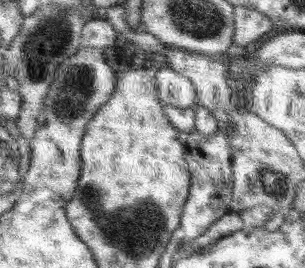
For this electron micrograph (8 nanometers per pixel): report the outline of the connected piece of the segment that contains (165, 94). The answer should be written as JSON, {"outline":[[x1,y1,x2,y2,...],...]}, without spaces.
{"outline":[[166,66,155,70,157,94,165,105,175,108,191,108,196,105,196,90,189,78,178,74,176,70]]}

